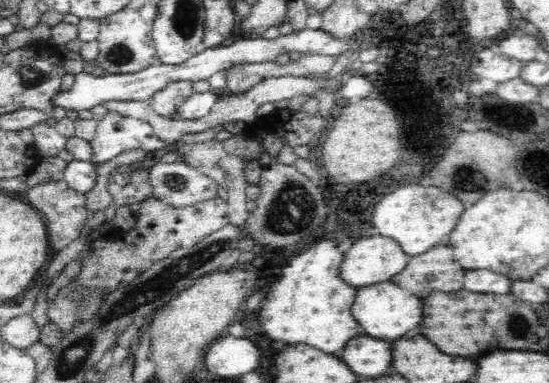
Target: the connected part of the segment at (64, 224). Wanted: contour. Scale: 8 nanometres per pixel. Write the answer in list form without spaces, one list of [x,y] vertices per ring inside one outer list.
[[[64,180],[37,183],[27,189],[29,203],[37,208],[44,217],[49,243],[54,252],[62,250],[80,235],[87,221],[85,194],[71,189]]]

